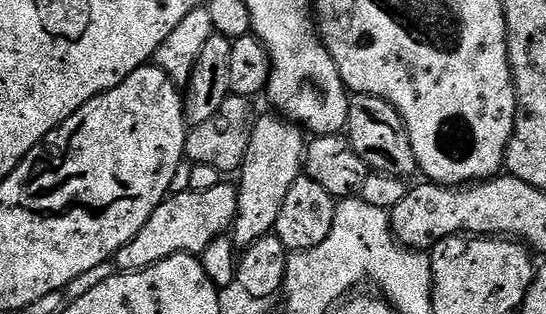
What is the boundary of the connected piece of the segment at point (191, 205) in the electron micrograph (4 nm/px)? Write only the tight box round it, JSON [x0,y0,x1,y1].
[115,181,237,273]

